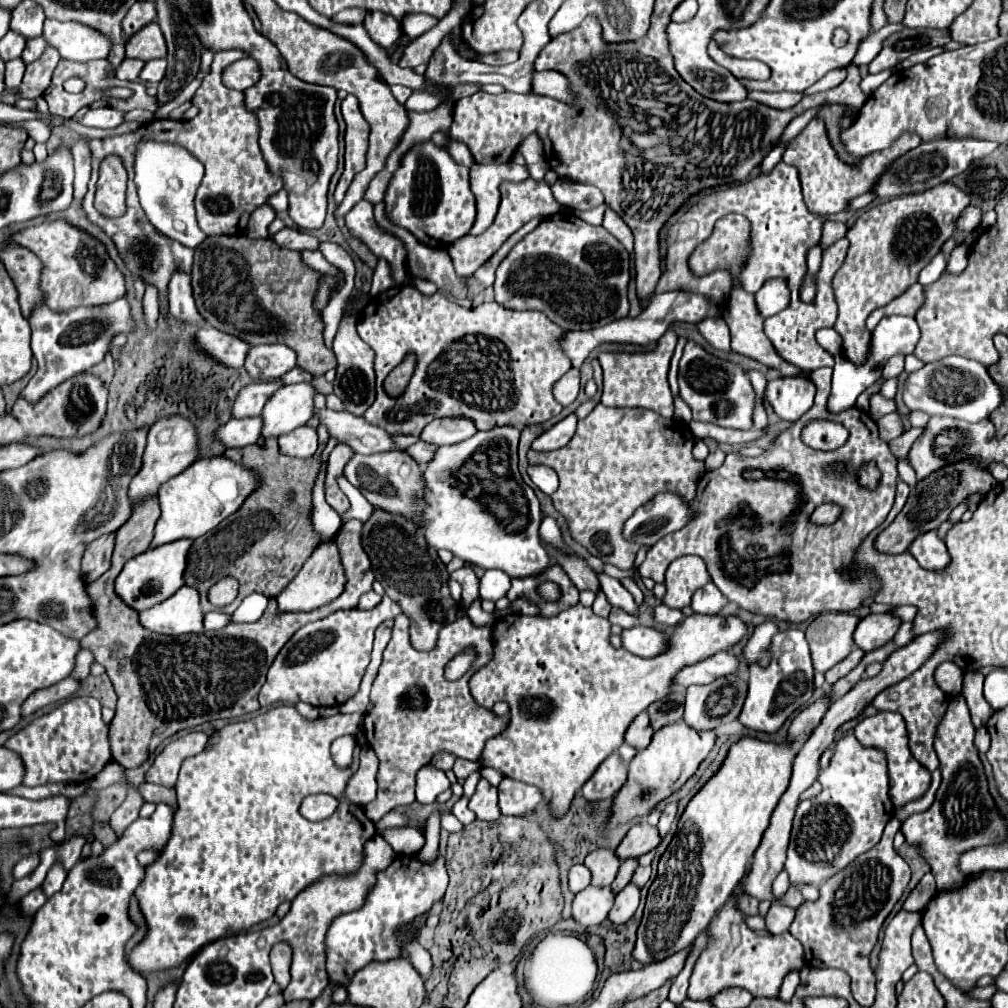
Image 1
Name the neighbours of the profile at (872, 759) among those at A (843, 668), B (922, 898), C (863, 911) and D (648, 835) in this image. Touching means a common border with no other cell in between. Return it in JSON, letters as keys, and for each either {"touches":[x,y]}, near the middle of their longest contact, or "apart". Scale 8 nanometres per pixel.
{"A":"apart","B":"apart","C":{"touches":[859,854]},"D":"apart"}

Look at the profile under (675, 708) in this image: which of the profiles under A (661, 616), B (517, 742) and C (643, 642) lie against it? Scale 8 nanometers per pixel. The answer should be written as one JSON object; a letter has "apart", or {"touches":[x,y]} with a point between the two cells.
{"A":"apart","B":{"touches":[658,700]},"C":"apart"}

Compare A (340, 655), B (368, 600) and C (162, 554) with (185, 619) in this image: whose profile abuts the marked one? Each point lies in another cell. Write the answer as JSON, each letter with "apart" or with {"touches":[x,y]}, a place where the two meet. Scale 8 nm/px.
{"A":"apart","B":"apart","C":{"touches":[164,600]}}

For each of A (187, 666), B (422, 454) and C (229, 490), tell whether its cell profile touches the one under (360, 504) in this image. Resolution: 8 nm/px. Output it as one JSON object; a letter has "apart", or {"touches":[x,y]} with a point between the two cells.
{"A":{"touches":[353,519]},"B":"apart","C":"apart"}

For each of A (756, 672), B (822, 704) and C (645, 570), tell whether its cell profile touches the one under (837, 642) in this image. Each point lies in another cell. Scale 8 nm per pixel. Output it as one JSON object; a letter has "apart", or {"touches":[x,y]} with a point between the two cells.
{"A":{"touches":[810,657]},"B":"apart","C":{"touches":[829,611]}}

